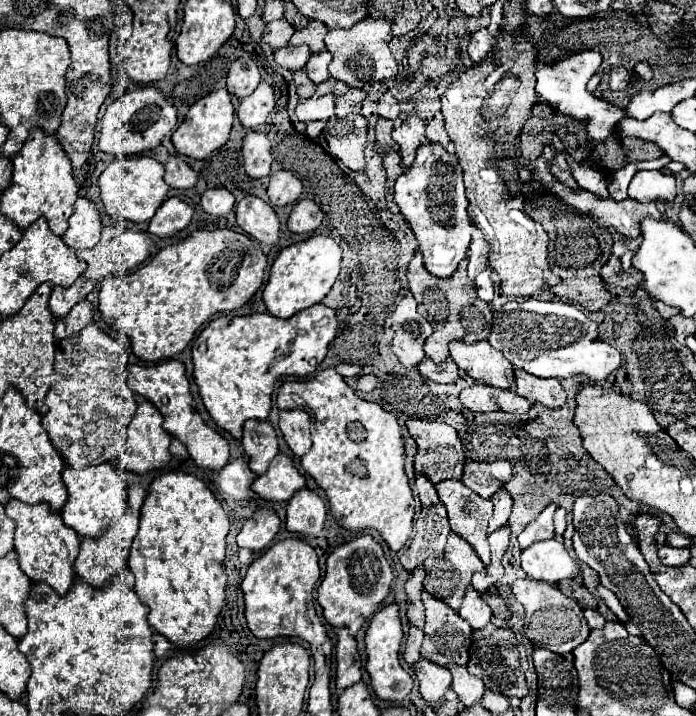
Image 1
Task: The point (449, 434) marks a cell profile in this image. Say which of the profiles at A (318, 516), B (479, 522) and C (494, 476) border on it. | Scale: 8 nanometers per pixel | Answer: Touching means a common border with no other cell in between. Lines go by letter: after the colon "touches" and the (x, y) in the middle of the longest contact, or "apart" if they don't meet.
A: apart
B: touches (447, 479)
C: touches (462, 470)

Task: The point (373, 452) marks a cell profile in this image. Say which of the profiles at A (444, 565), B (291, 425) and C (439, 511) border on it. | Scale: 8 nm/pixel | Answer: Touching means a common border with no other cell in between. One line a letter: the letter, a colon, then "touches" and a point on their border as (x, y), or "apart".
A: apart
B: touches (310, 427)
C: touches (412, 530)

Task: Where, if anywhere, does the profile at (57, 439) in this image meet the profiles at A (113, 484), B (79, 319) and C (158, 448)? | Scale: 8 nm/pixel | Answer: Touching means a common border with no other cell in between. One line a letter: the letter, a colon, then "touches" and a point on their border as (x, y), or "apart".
A: touches (87, 466)
B: touches (77, 333)
C: touches (121, 430)

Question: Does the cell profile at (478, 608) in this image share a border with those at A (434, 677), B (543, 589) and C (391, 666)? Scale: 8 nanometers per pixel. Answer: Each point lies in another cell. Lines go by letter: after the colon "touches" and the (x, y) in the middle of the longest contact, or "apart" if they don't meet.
A: apart
B: apart
C: apart

